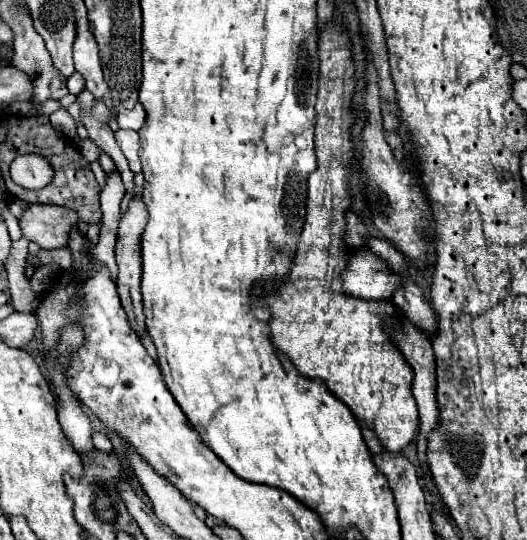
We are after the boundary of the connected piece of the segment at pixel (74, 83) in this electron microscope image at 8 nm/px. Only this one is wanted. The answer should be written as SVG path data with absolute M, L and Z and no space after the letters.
M74 72L69 78L66 79L66 85L69 92L77 96L82 90L85 89L85 80L78 72Z

